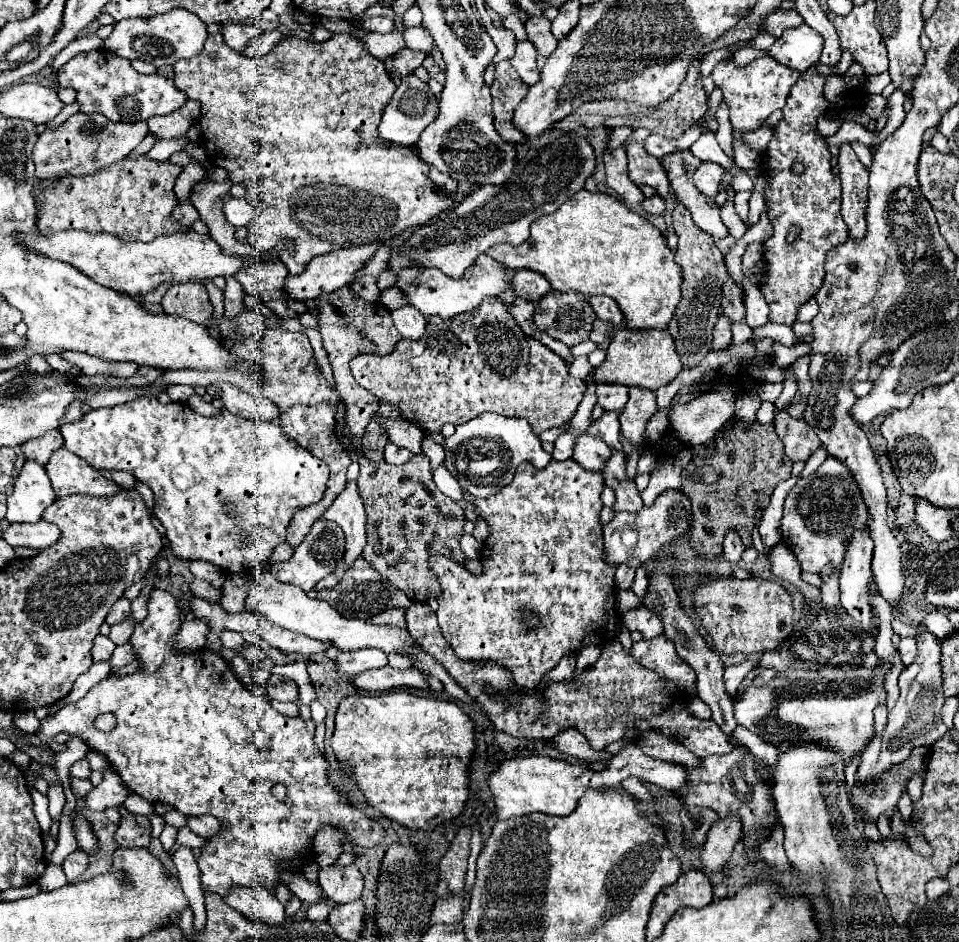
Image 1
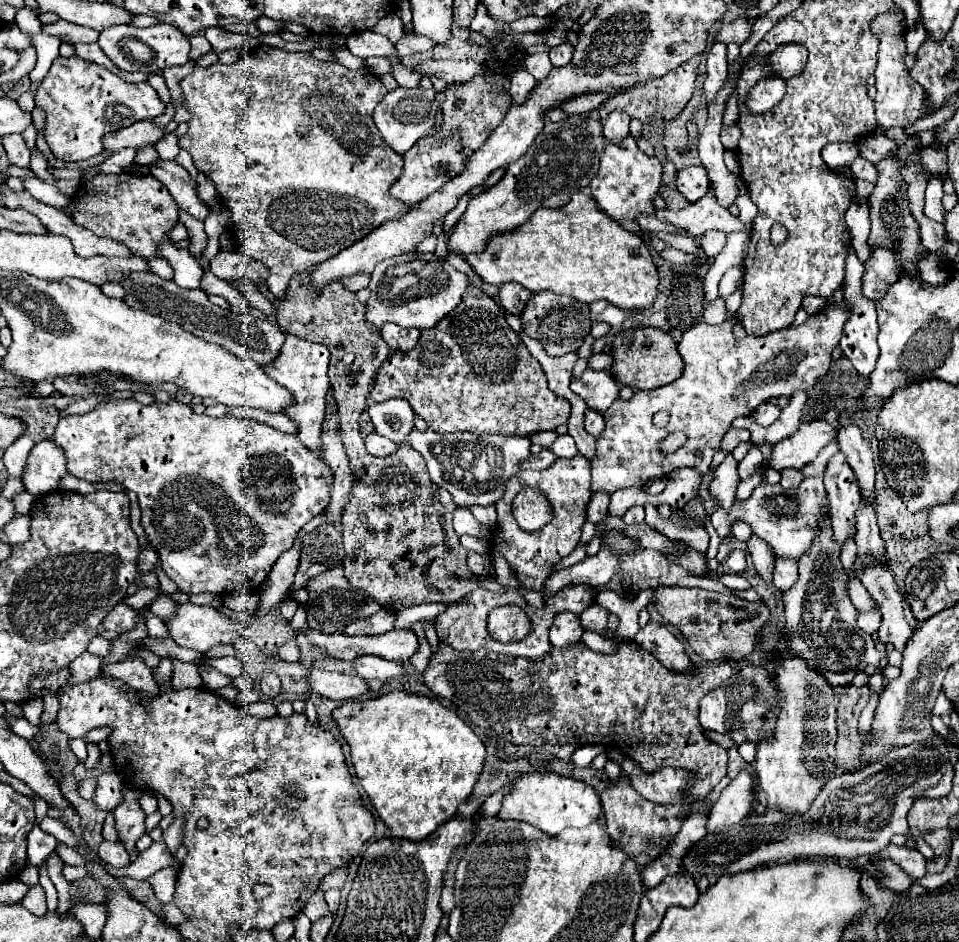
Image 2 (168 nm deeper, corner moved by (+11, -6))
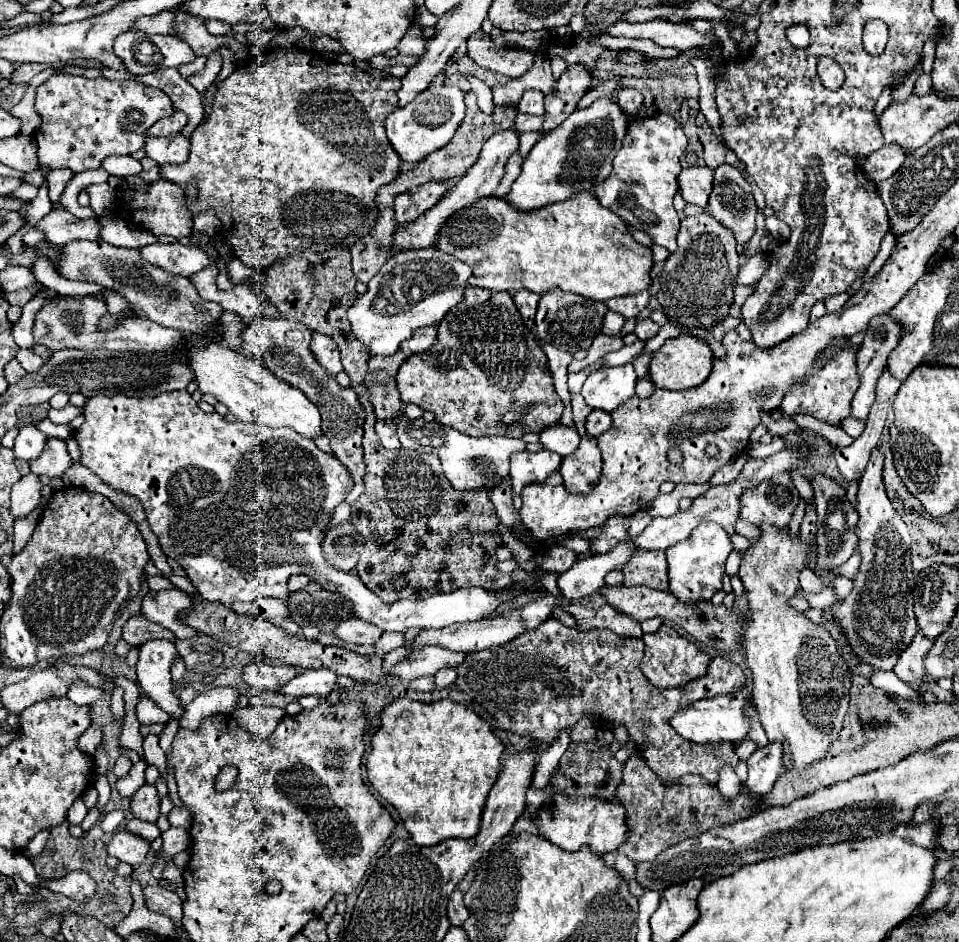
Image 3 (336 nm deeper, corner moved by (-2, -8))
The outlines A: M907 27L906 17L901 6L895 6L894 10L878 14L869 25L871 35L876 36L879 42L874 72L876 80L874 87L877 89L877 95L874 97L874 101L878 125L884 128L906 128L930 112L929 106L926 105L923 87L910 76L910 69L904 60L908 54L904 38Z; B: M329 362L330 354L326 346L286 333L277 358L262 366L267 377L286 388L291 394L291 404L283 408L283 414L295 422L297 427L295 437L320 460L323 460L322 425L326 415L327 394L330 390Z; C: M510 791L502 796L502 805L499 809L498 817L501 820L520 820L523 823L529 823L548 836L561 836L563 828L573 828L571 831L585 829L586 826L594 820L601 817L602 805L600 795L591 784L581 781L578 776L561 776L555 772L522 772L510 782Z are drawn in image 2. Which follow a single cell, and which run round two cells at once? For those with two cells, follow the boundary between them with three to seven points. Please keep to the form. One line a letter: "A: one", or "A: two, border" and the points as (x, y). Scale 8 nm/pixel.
A: one
B: one
C: one

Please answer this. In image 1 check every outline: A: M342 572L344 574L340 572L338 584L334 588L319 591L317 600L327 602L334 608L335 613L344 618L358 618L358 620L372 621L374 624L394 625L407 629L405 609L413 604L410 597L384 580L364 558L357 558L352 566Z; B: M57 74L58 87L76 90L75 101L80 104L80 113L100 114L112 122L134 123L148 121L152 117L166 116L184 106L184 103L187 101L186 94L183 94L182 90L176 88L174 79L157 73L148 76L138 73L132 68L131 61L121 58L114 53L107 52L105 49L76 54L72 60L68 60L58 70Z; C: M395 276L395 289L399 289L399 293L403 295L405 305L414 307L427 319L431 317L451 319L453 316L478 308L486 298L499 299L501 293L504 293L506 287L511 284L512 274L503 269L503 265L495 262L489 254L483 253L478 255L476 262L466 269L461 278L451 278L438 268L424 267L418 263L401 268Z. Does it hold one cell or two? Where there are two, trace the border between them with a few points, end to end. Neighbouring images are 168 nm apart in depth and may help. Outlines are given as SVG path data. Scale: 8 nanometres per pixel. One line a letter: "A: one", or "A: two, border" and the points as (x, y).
A: two, border (404, 609), (402, 607), (389, 607), (376, 613), (371, 620)
B: one
C: one

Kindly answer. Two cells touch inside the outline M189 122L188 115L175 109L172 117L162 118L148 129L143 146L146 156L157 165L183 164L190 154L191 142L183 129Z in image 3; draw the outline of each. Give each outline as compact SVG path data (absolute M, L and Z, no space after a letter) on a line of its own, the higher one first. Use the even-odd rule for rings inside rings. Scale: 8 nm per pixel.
M175 109L172 117L162 118L148 129L147 137L173 136L183 131L189 122L188 115Z
M183 131L173 136L147 137L145 145L146 156L154 160L157 165L183 164L190 154L191 142Z

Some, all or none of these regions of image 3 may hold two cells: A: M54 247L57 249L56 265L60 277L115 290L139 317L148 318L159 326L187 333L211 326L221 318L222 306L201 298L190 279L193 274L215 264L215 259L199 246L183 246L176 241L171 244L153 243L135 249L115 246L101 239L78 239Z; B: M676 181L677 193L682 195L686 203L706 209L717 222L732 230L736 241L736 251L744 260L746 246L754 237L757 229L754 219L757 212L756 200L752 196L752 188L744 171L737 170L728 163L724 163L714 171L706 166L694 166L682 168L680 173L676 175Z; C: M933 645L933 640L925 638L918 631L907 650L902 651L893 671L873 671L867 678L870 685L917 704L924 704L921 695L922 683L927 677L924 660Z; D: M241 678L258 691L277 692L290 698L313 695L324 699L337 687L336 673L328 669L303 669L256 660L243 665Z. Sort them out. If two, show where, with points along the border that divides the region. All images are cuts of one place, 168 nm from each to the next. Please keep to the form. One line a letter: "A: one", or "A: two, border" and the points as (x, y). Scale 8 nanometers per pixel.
A: two, border (139, 249), (140, 255), (145, 260), (170, 273), (189, 278)
B: two, border (713, 171), (710, 190), (706, 208)
C: two, border (893, 671), (901, 681), (920, 693)
D: two, border (300, 670), (287, 682), (275, 691)

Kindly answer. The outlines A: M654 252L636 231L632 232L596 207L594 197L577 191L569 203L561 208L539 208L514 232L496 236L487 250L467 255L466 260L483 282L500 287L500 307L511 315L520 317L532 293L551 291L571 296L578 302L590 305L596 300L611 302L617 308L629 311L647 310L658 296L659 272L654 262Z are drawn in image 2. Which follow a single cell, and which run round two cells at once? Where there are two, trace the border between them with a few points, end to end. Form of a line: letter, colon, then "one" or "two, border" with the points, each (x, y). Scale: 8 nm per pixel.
A: two, border (499, 286), (506, 281), (515, 281), (521, 283), (532, 292)

